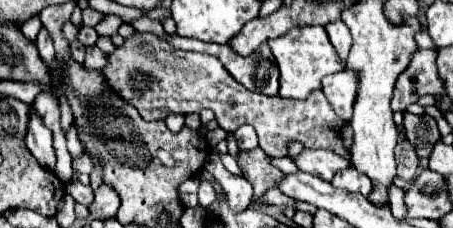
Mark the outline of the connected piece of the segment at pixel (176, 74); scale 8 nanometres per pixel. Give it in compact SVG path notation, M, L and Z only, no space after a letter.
M137 33L131 39L125 41L125 45L117 47L115 53L107 55L109 65L103 69L103 75L107 77L107 83L123 97L127 99L131 105L135 105L141 113L141 117L145 121L151 119L165 119L169 111L173 113L199 113L201 109L211 109L215 113L215 119L219 123L219 127L223 127L225 131L235 131L237 127L249 123L255 127L257 135L259 135L259 147L271 155L271 157L285 157L287 155L287 143L289 141L299 141L303 143L307 149L331 149L343 157L351 157L349 149L353 143L353 131L345 129L345 121L341 121L331 105L327 103L323 91L315 91L311 93L311 97L299 101L299 99L283 99L279 95L275 97L267 97L267 95L259 95L253 91L247 91L243 85L239 85L239 81L235 81L231 77L231 73L217 61L217 57L211 55L203 55L203 53L193 53L193 51L181 51L171 47L165 39L159 39L151 33Z

